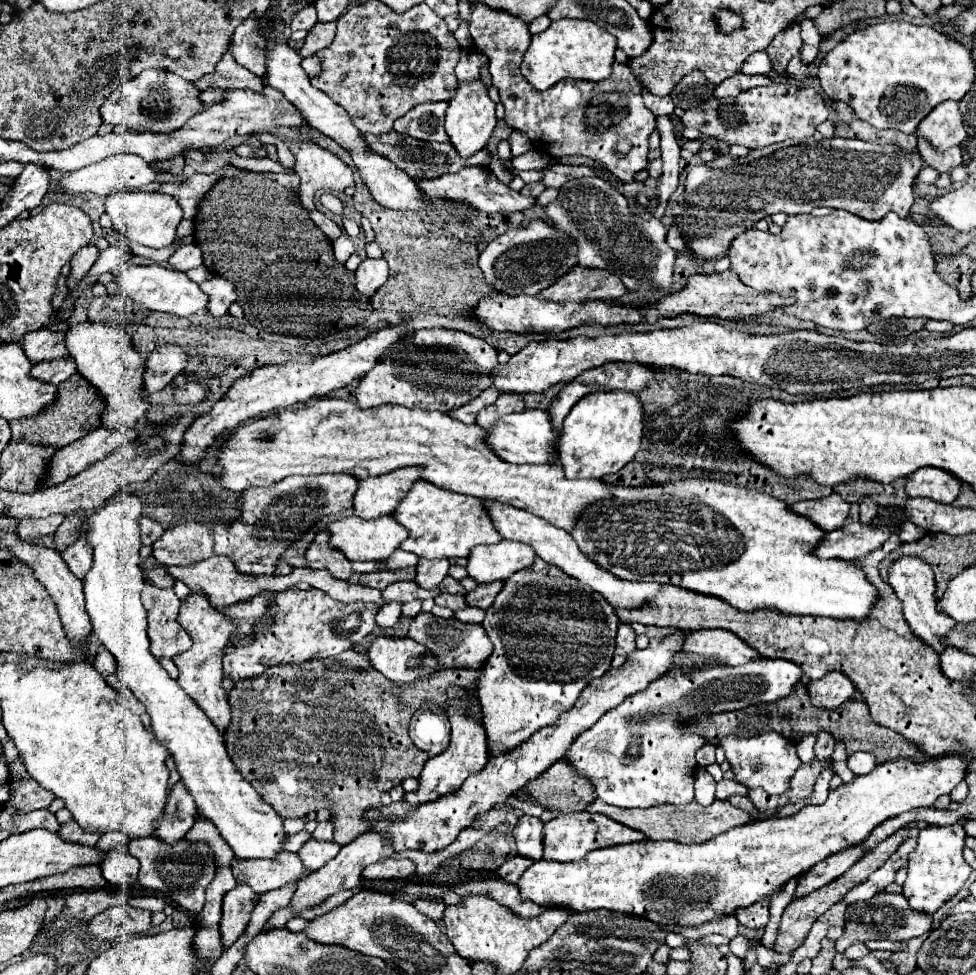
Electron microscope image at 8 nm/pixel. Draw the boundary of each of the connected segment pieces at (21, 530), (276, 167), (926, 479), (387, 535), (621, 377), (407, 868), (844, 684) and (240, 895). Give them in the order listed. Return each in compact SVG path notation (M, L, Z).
M48 516L44 520L16 520L18 522L18 536L20 538L38 538L56 532L62 524L64 516Z
M234 155L230 158L229 163L247 171L274 173L288 171L288 169L284 168L280 163L271 160L270 158L243 158Z
M920 468L906 480L906 494L918 498L930 498L938 504L950 504L960 492L960 480L940 472L938 468Z
M344 516L336 522L328 524L328 546L334 550L340 550L348 560L362 560L362 562L376 562L388 558L394 550L398 550L400 542L408 532L404 528L396 526L396 518L390 516L380 516L372 520L360 520L358 516Z
M608 362L608 364L602 364L598 368L592 368L592 370L586 370L582 372L580 376L576 376L570 384L566 384L558 396L552 400L550 408L548 408L548 416L550 416L550 422L552 422L552 428L556 428L556 432L560 432L562 428L562 422L564 418L568 416L568 412L572 410L572 406L584 398L586 394L592 394L592 392L612 392L612 390L624 390L624 392L642 392L648 384L648 380L654 378L654 372L648 368L648 366L642 366L642 364L632 364L632 362Z
M386 858L376 864L370 864L364 868L362 878L364 880L394 880L394 878L408 878L414 874L414 864L410 860L394 860Z
M828 672L828 676L820 680L806 680L806 690L810 694L812 706L826 710L836 710L856 692L848 676L844 676L842 672Z
M238 884L232 892L224 896L222 904L222 920L220 920L220 936L222 950L228 950L246 930L250 922L250 914L256 904L252 904L252 888L244 888Z

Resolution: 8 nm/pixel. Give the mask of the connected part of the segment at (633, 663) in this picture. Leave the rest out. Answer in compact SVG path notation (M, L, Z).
M678 630L666 638L652 638L648 648L628 654L626 662L620 668L610 668L600 680L592 680L592 684L588 684L588 688L584 688L584 692L578 696L576 704L568 712L562 712L558 716L556 724L540 728L532 738L528 738L514 750L492 756L480 772L466 778L466 782L462 784L458 792L452 792L448 796L442 796L436 802L428 802L416 808L404 802L392 802L390 806L368 810L366 820L370 822L374 830L382 832L392 842L396 852L402 852L402 850L436 852L436 850L448 848L456 840L456 836L472 824L472 820L478 814L488 812L496 804L504 804L508 796L518 792L524 784L538 778L554 762L558 762L568 752L576 736L592 728L592 724L596 724L596 720L600 720L600 716L604 716L610 708L616 708L616 704L620 704L624 698L632 696L634 692L642 692L644 688L648 688L650 682L664 676L666 670L670 668L672 656L680 652L680 644L684 642L686 634L688 632Z

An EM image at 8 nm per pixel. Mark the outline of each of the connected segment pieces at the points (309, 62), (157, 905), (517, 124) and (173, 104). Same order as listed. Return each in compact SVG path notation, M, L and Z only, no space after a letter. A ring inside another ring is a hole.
M316 54L304 58L301 66L309 76L314 76L321 72L321 62Z
M134 896L128 904L134 908L146 908L150 912L160 912L160 910L164 910L166 900L160 896Z
M472 4L470 34L472 34L476 48L490 58L488 68L492 74L492 84L498 88L500 102L506 108L504 122L510 128L526 134L536 150L542 150L554 158L564 158L564 156L574 156L574 154L596 158L596 160L604 162L606 168L614 176L618 176L622 182L632 182L634 174L646 168L646 164L648 164L648 158L646 158L648 138L650 138L652 130L656 128L656 116L644 106L642 86L634 78L634 74L630 72L630 68L626 64L614 62L612 74L606 80L600 80L596 84L588 84L588 82L580 82L580 80L562 80L560 84L552 86L548 92L532 92L532 88L528 88L528 82L524 80L524 76L520 76L520 60L522 60L524 52L528 50L528 44L532 38L526 22L522 22L520 18L508 16L504 12L494 12L490 8L484 8L484 4ZM618 138L626 138L632 142L632 150L624 158L618 158L616 150L614 150Z
M146 70L144 74L124 82L118 90L114 90L108 100L102 104L102 120L104 124L120 124L126 130L136 132L172 132L186 124L192 112L200 112L202 100L198 98L198 90L192 82L180 80L176 74L168 70Z

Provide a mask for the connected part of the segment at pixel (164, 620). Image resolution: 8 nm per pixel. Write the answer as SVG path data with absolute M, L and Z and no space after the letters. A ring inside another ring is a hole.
M144 584L142 590L142 604L148 612L148 638L150 638L150 650L156 658L174 658L186 650L192 648L192 638L180 628L178 624L178 596L174 594L172 588L156 588L152 584Z

